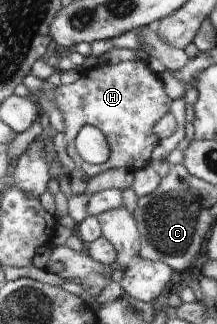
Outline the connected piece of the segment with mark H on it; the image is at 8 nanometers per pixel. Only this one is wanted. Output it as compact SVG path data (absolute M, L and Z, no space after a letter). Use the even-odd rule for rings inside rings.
M143 56L118 64L105 62L88 72L81 72L81 78L73 84L58 86L56 99L56 105L62 111L66 123L68 153L77 167L91 178L112 168L136 172L148 167L152 159L156 159L156 147L160 147L161 139L154 133L154 125L168 113L172 115L173 100L172 95L168 95L168 83L164 83L162 73L150 70L148 60ZM88 125L104 131L110 147L110 155L104 165L88 163L78 151L78 134Z

